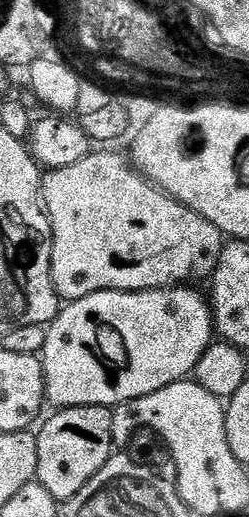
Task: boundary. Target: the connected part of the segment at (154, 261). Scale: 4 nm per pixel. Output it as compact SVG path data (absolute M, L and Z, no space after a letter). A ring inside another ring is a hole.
M91 152L79 164L71 164L71 168L59 168L49 170L41 180L41 197L45 200L45 214L47 215L47 225L51 231L53 239L53 251L51 252L51 272L53 273L53 283L62 299L72 300L91 296L100 290L158 290L164 286L179 286L188 283L189 278L208 279L216 270L221 251L223 249L223 235L215 224L211 224L207 219L199 217L191 208L187 208L182 202L177 202L158 186L153 185L140 170L136 169L128 157L121 154L97 154Z

